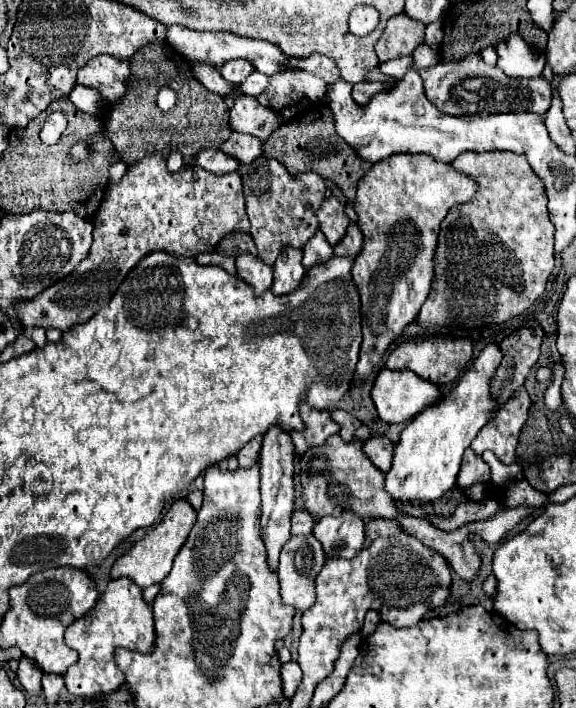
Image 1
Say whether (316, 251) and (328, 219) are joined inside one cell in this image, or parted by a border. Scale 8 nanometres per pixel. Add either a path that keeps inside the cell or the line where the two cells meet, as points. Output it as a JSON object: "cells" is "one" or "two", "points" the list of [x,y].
{"cells":"two","points":[[318,230],[321,230],[321,232],[325,235],[326,241],[329,242],[329,244],[333,247]]}

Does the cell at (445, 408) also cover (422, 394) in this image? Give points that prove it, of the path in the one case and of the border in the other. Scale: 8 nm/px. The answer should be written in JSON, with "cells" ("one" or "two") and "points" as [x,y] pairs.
{"cells":"two","points":[[408,424],[417,414],[420,414],[429,406],[435,404],[435,402],[438,402],[442,398],[442,396]]}

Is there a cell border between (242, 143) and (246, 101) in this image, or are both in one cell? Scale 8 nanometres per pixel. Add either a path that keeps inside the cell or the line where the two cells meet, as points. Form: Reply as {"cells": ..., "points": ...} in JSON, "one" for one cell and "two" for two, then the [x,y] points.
{"cells":"two","points":[[232,131],[243,134],[250,134],[251,136],[258,138],[258,141],[260,141],[260,143],[262,143],[263,146]]}

